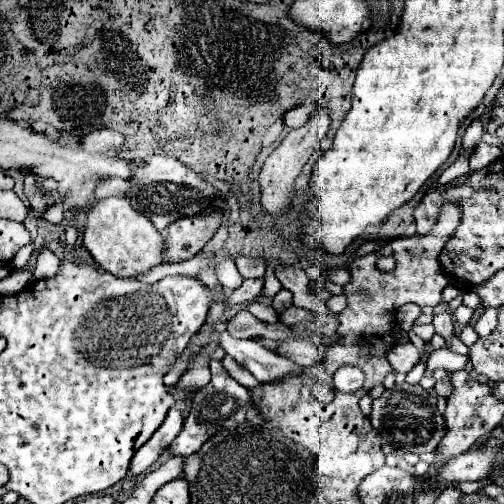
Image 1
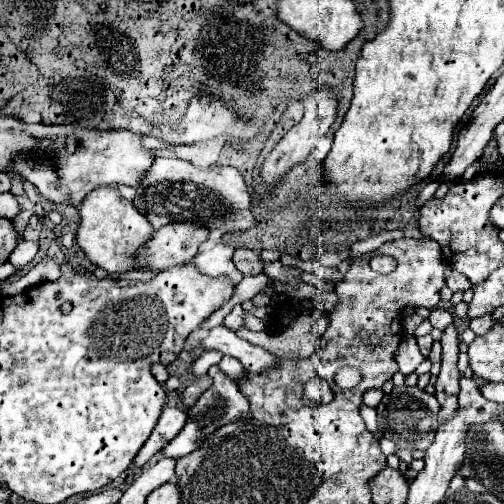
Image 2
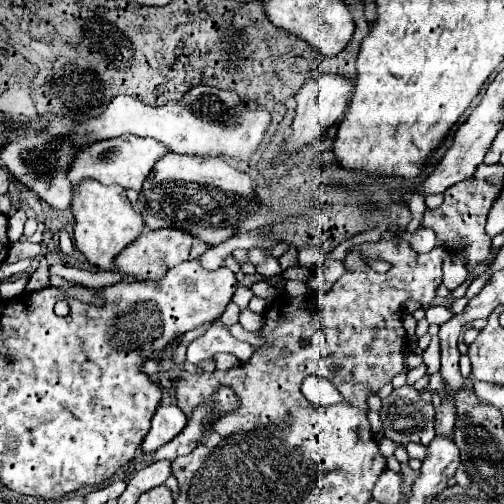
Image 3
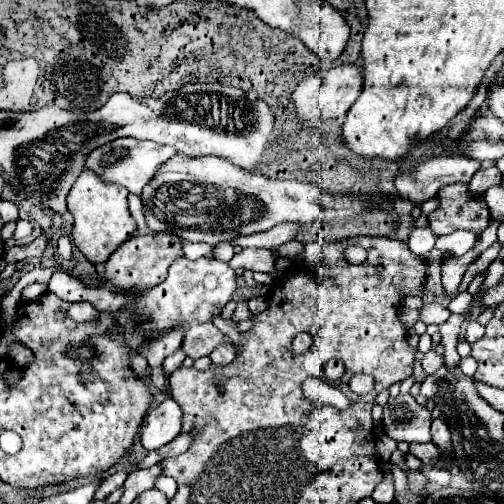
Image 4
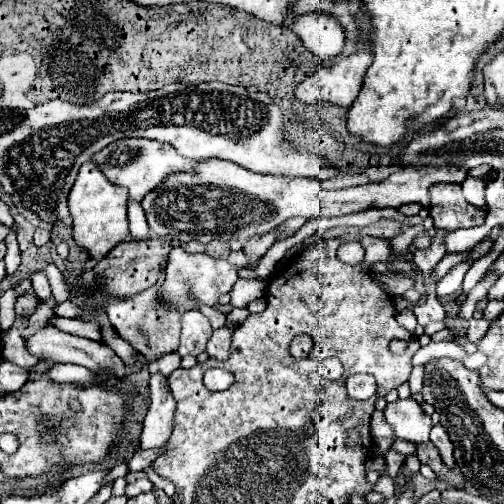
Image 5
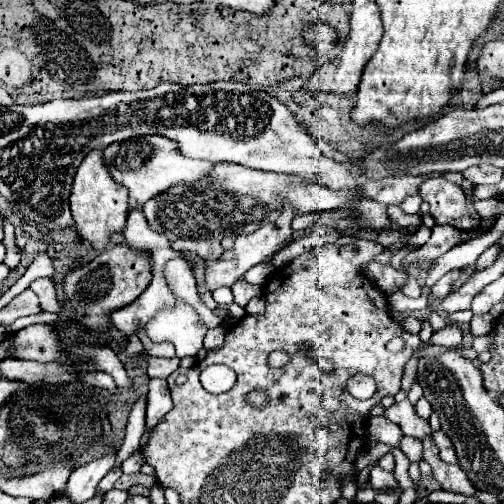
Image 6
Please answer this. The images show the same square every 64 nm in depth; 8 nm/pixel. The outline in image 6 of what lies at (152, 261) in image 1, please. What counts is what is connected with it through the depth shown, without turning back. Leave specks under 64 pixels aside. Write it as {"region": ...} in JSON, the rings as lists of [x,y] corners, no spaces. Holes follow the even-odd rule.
{"region":[[[92,150],[82,160],[72,184],[70,210],[76,222],[78,236],[98,252],[102,252],[108,246],[108,240],[114,232],[124,232],[128,216],[128,190],[116,184],[108,174],[108,168],[102,162],[102,150]]]}

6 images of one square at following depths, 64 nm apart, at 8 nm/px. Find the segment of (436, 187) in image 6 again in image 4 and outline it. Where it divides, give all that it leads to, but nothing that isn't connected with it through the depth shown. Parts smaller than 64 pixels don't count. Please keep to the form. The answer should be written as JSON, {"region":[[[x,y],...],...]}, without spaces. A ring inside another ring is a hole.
{"region":[[[450,184],[438,192],[440,206],[428,216],[428,226],[436,236],[452,234],[454,230],[472,230],[480,236],[488,222],[488,206],[484,194],[470,194],[466,184]]]}

